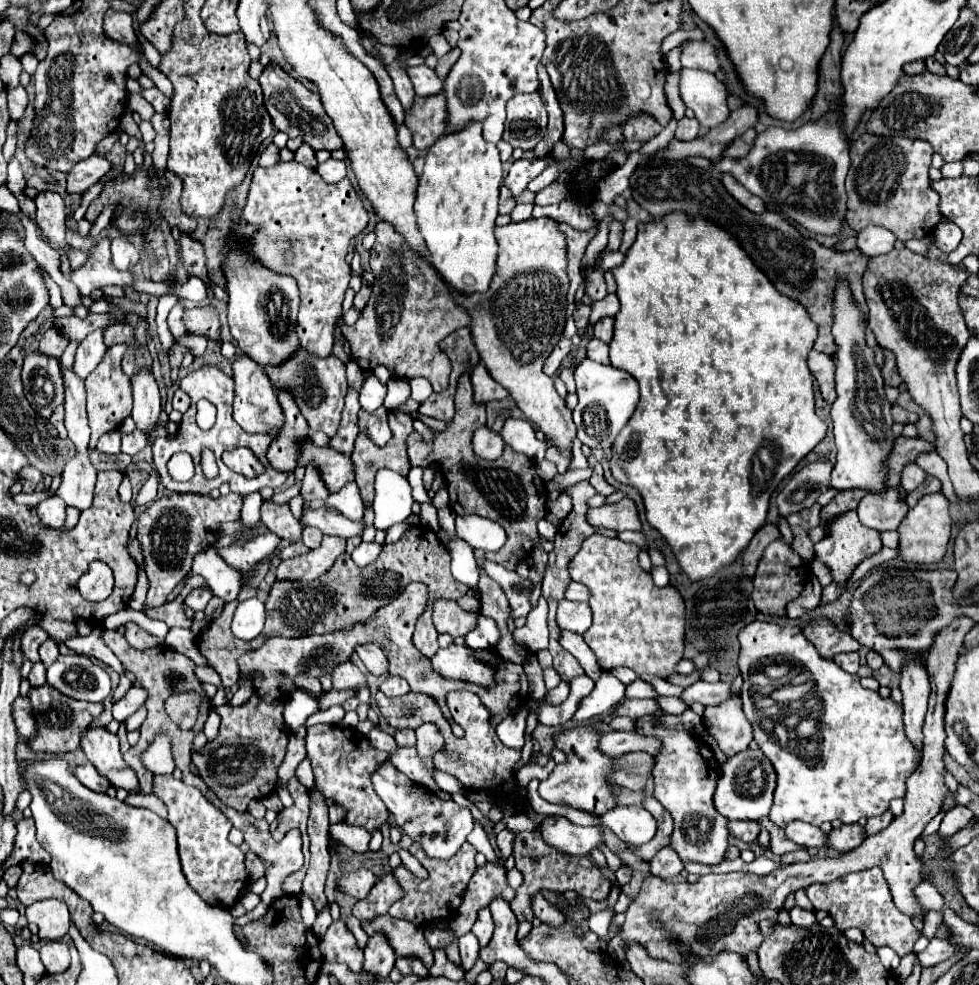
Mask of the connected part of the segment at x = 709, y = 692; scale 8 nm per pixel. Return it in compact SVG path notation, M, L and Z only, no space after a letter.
M697 681L693 683L691 687L687 687L683 693L681 693L681 701L689 707L693 703L703 703L703 705L717 705L721 701L725 701L731 691L729 691L731 683L723 683L723 681L717 681L717 683L707 683L707 681Z

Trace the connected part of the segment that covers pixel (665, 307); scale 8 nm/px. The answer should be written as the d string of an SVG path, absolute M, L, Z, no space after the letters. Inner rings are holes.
M665 215L651 223L641 223L637 227L635 243L631 245L623 265L613 269L617 279L617 297L621 301L621 309L615 315L615 335L609 343L611 347L611 365L627 371L639 381L641 399L637 409L625 429L613 443L611 457L611 475L619 483L627 483L635 487L643 499L647 521L653 529L657 529L665 541L671 545L671 551L679 563L679 567L687 573L691 581L699 581L715 575L721 567L731 565L739 553L749 545L751 537L765 525L765 517L769 511L769 499L773 491L779 487L785 475L789 475L795 465L817 447L817 443L827 435L827 425L817 417L813 403L813 375L807 367L807 355L813 349L817 339L817 327L807 317L803 305L779 295L771 281L753 265L749 255L739 249L739 243L731 233L719 229L707 219L687 217L687 215Z

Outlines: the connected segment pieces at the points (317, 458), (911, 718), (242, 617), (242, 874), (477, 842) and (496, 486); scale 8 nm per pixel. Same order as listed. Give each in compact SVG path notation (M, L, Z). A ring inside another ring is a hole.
M305 437L299 443L297 465L301 467L315 467L329 489L329 493L337 493L347 481L355 479L353 463L347 455L331 449L331 447L317 447L313 445L311 437Z
M911 661L901 671L901 693L903 693L903 725L907 739L921 751L923 747L923 719L927 713L929 699L929 675L917 663Z
M251 597L237 605L231 630L235 637L250 641L263 631L263 623L265 623L265 607L257 597Z
M161 775L153 781L153 793L161 797L169 809L169 823L177 831L177 843L179 843L179 857L183 873L189 881L189 885L201 895L203 901L209 905L219 905L223 909L233 907L243 891L249 885L249 877L245 871L245 855L239 847L231 845L227 835L231 831L231 821L213 807L199 789L185 785L183 781Z
M477 825L477 827L471 831L471 835L467 837L467 841L469 841L479 853L483 853L483 855L487 857L487 861L495 861L495 859L497 859L497 853L493 851L493 847L491 847L491 843L489 843L489 839L487 839L487 833L483 831L481 825Z
M463 373L463 377L459 379L459 387L455 393L455 417L447 423L447 429L441 431L431 443L429 443L429 453L419 453L419 441L413 437L409 439L409 443L415 441L415 447L409 447L409 461L413 467L427 467L429 463L439 463L443 477L445 477L445 487L449 491L449 507L457 513L457 515L479 515L479 517L487 517L499 525L503 525L505 533L507 533L507 543L497 551L497 553L487 553L489 561L495 561L503 567L509 567L509 571L515 571L517 563L521 559L525 559L533 547L539 541L539 533L537 533L537 521L545 517L545 503L547 503L547 491L545 491L545 483L541 479L537 479L537 473L533 475L533 461L527 455L515 453L511 447L505 447L503 455L497 461L483 461L475 455L473 447L471 447L471 437L473 431L485 425L485 405L477 405L473 401L473 389L471 389L471 381L469 375Z

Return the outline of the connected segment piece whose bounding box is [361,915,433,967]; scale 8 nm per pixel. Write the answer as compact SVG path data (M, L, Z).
M377 915L371 921L361 921L363 931L371 937L375 933L387 935L387 941L397 955L413 955L423 961L425 967L433 965L433 951L427 945L421 929L405 919L395 919L389 915Z

